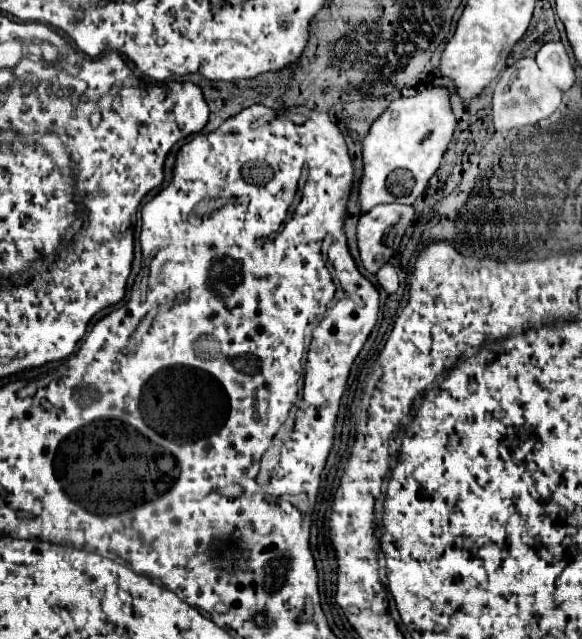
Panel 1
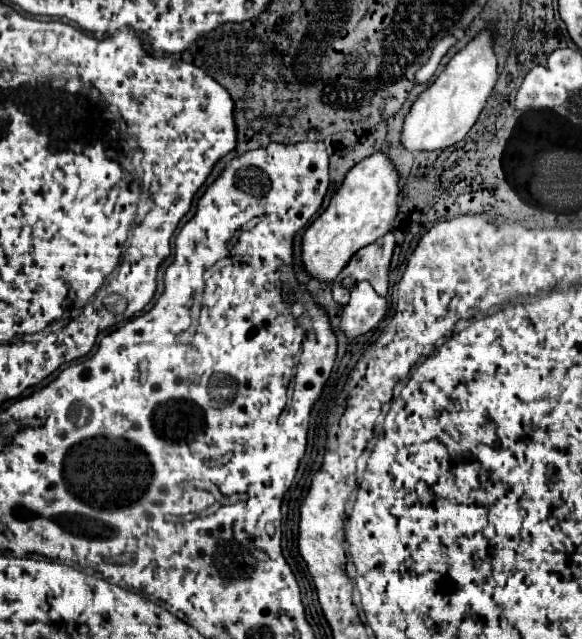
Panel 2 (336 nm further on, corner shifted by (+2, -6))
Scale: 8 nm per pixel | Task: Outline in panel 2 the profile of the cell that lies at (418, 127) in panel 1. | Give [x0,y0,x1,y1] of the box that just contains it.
[303,152,401,282]

